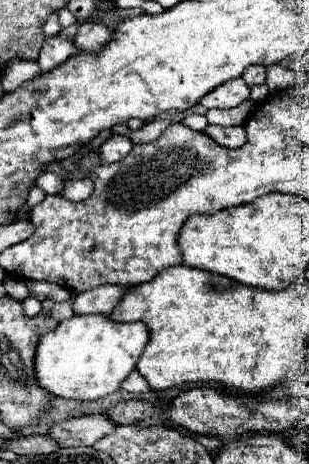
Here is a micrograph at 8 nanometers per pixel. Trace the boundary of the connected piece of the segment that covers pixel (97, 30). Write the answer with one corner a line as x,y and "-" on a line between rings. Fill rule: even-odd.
82,24
78,28
78,34
74,38
78,50
88,50
88,52
98,52
110,38
110,28
104,24

